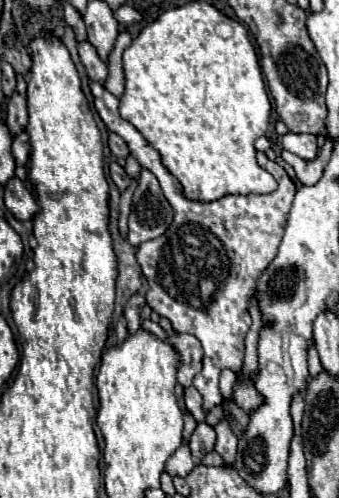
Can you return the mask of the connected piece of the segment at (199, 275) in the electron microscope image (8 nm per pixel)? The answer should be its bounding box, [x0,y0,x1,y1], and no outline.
[90,79,296,413]

